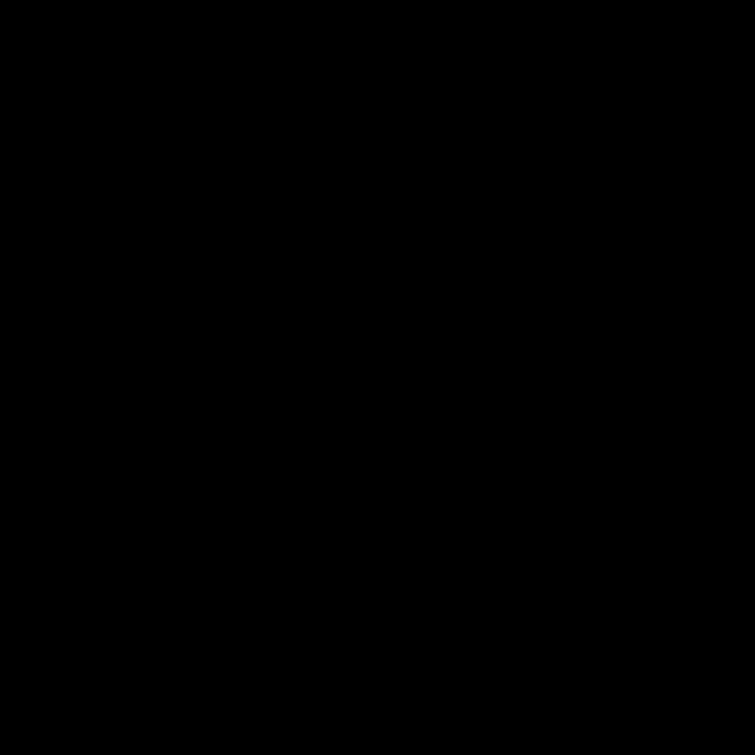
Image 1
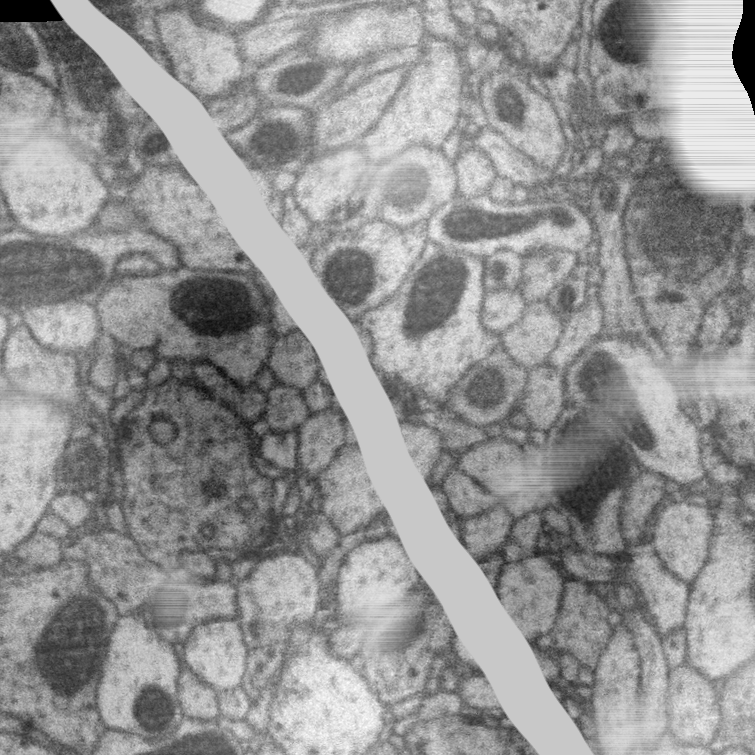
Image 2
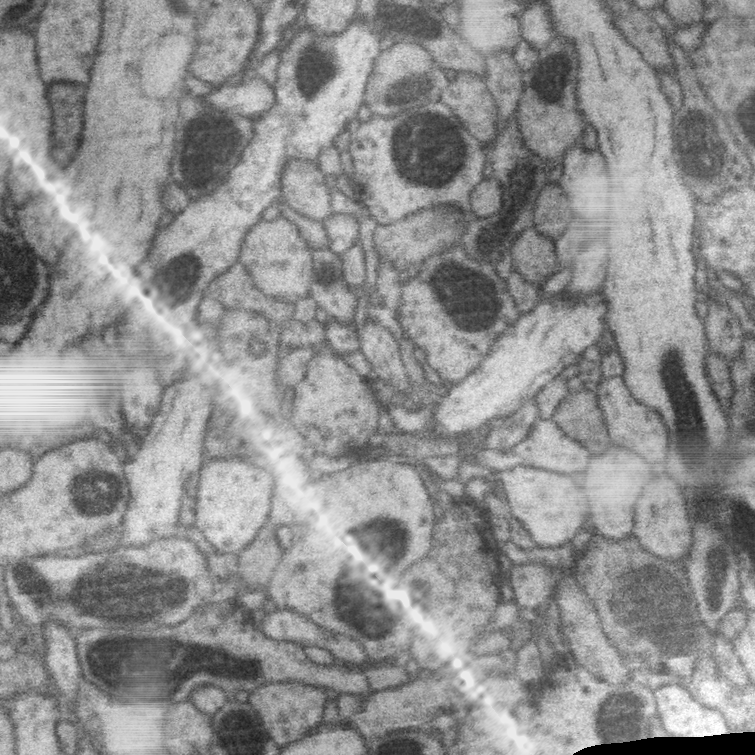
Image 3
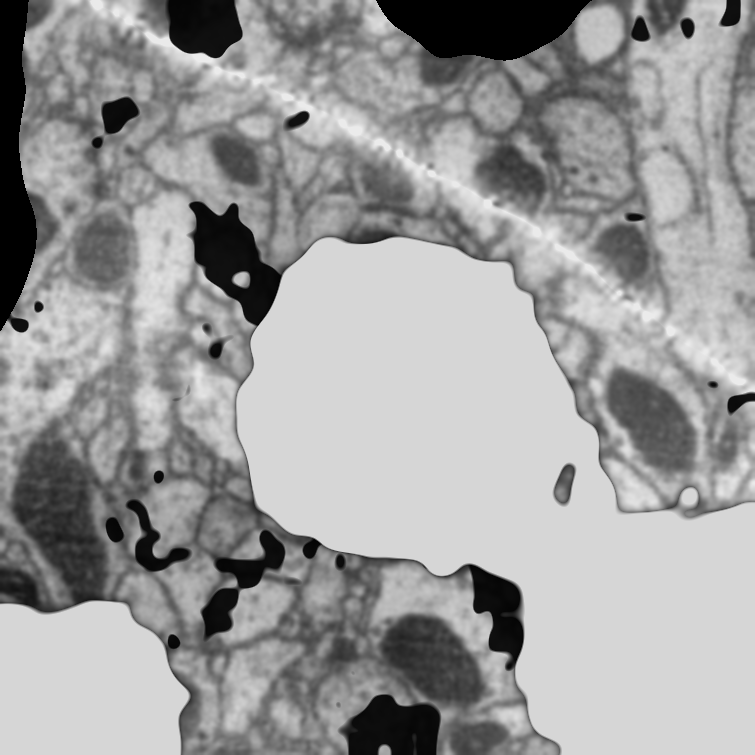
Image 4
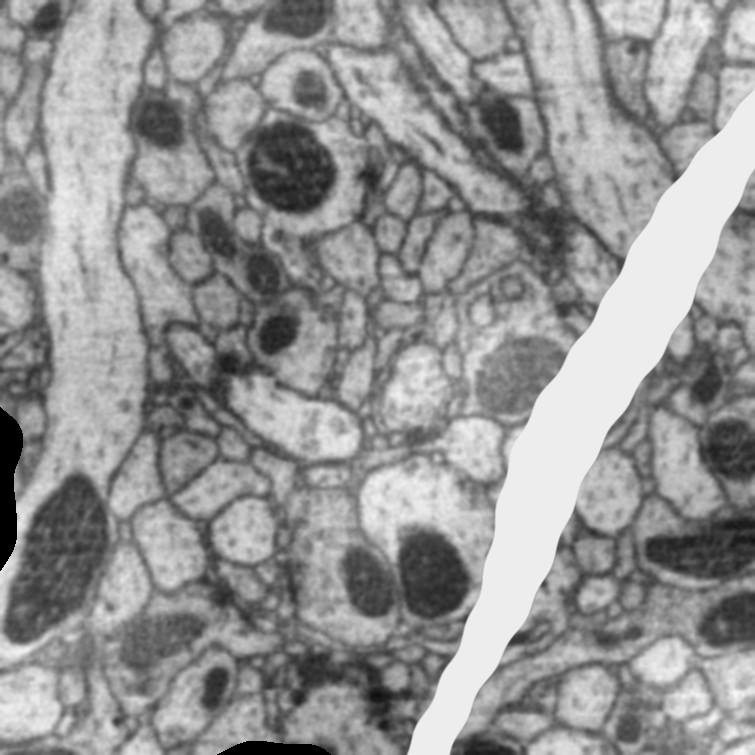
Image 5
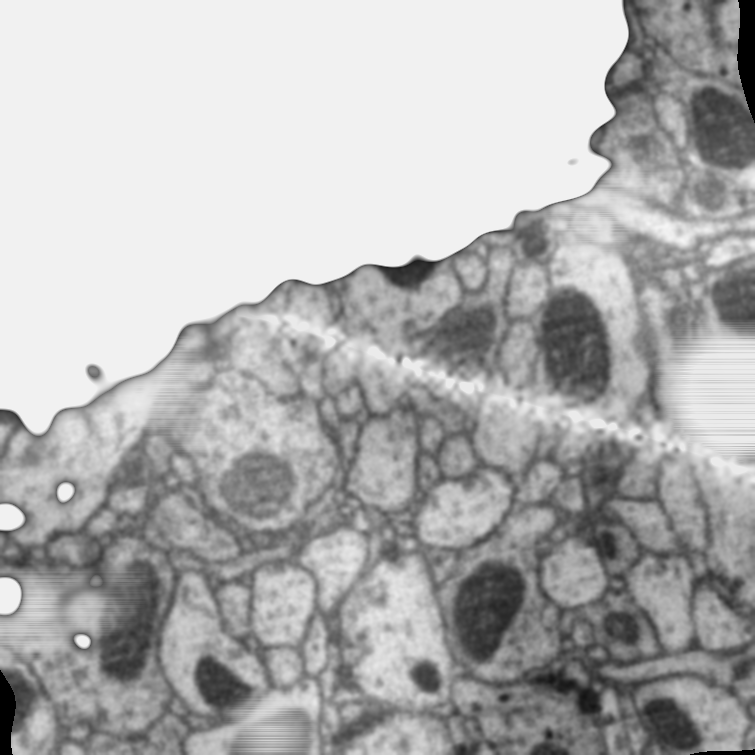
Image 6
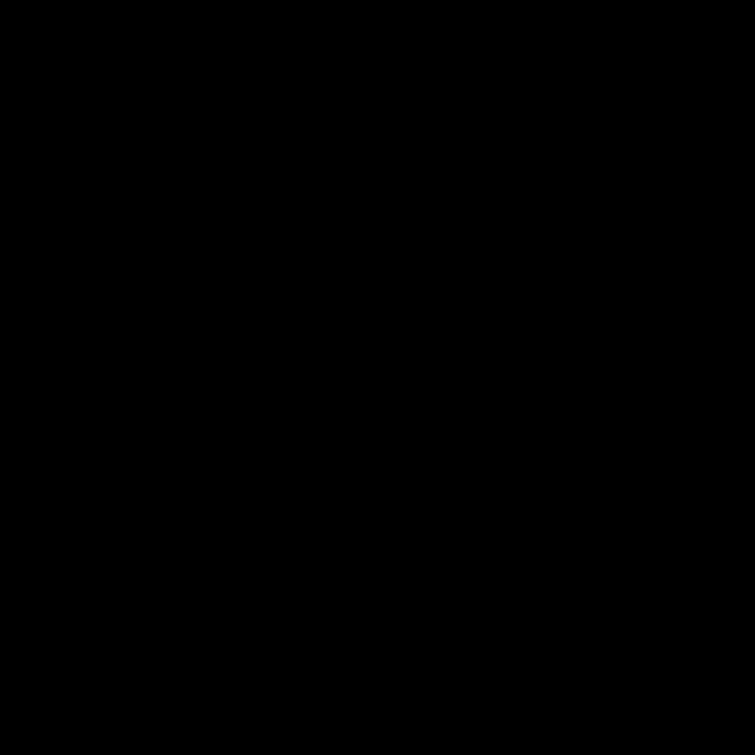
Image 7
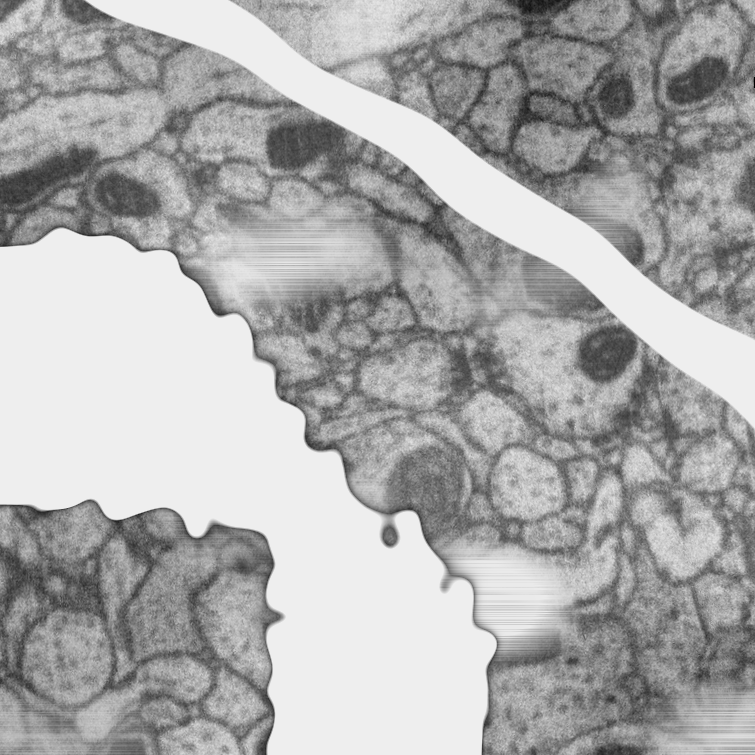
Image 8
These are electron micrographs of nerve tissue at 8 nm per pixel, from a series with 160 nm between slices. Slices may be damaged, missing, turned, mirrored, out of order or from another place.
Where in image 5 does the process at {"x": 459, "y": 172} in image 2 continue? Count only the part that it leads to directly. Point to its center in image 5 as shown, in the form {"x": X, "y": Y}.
{"x": 231, "y": 112}

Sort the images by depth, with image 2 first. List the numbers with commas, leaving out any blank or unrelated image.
2, 6, 8, 5, 3, 4

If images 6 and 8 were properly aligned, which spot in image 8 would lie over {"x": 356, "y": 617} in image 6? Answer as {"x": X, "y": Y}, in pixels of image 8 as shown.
{"x": 559, "y": 406}

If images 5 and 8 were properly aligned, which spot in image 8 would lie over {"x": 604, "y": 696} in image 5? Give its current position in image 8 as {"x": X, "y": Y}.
{"x": 705, "y": 478}

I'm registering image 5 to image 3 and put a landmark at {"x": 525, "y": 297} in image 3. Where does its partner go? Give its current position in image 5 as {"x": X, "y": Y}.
{"x": 231, "y": 322}

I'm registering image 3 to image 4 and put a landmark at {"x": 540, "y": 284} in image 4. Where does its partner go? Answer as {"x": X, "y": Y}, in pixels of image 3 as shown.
{"x": 264, "y": 172}

